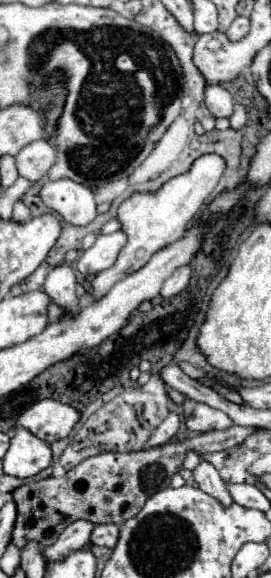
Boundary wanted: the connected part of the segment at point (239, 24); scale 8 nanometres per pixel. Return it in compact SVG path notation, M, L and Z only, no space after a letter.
M236 17L234 23L230 25L230 29L226 31L226 37L230 41L240 41L242 37L248 35L248 29L250 29L250 19L248 17Z

